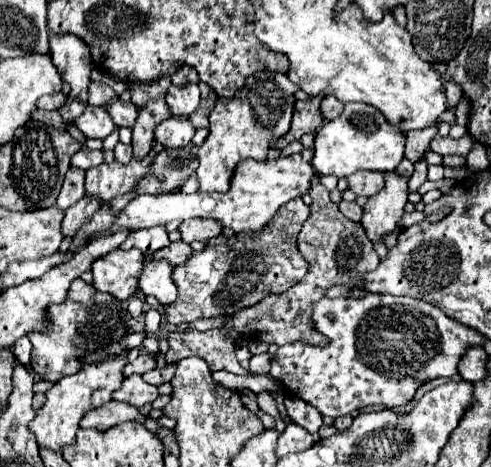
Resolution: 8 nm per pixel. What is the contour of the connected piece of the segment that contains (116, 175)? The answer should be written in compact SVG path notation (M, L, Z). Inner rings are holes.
M155 141L151 153L143 161L133 159L133 163L129 165L113 161L113 163L103 163L99 167L91 167L87 171L85 195L99 197L101 201L111 201L113 197L131 193L131 189L135 189L135 185L139 185L139 181L149 173L161 149L163 145Z

